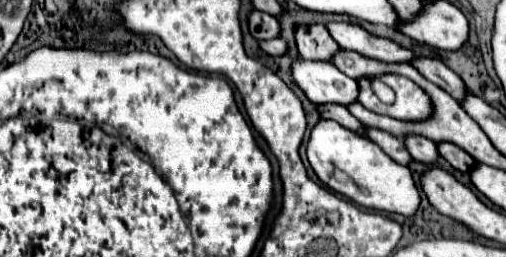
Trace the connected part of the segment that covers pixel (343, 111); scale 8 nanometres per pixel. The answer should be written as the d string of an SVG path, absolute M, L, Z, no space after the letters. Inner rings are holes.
M323 104L323 106L319 106L319 114L321 114L321 118L335 120L343 128L349 128L351 132L355 132L359 136L365 136L365 126L361 122L357 122L357 118L345 106L339 106L339 104Z

